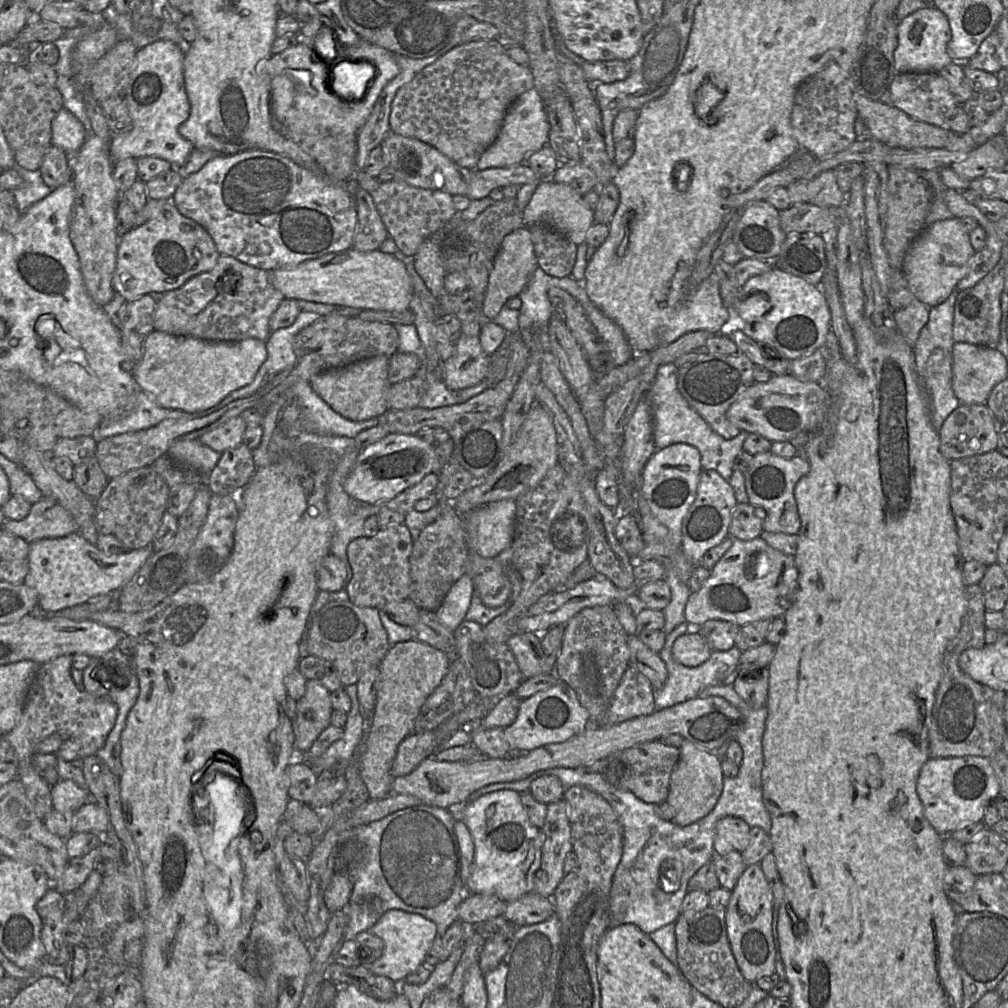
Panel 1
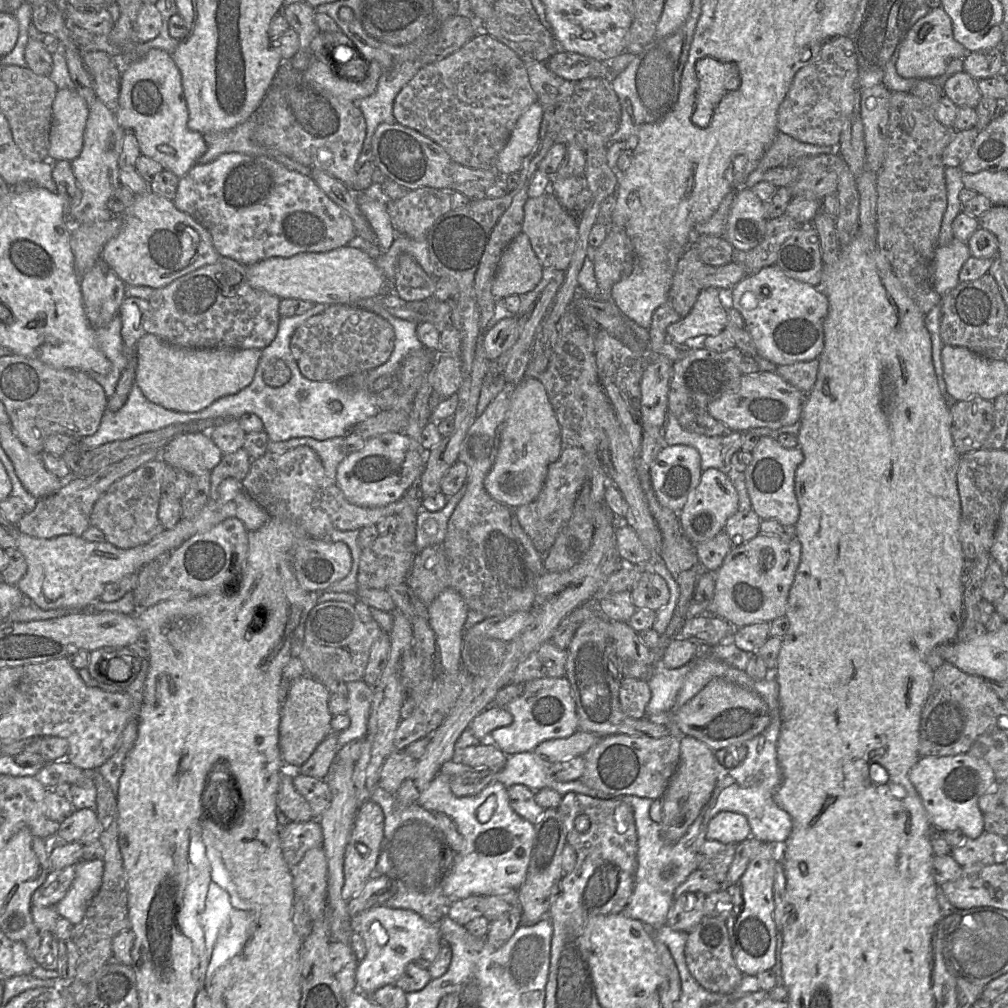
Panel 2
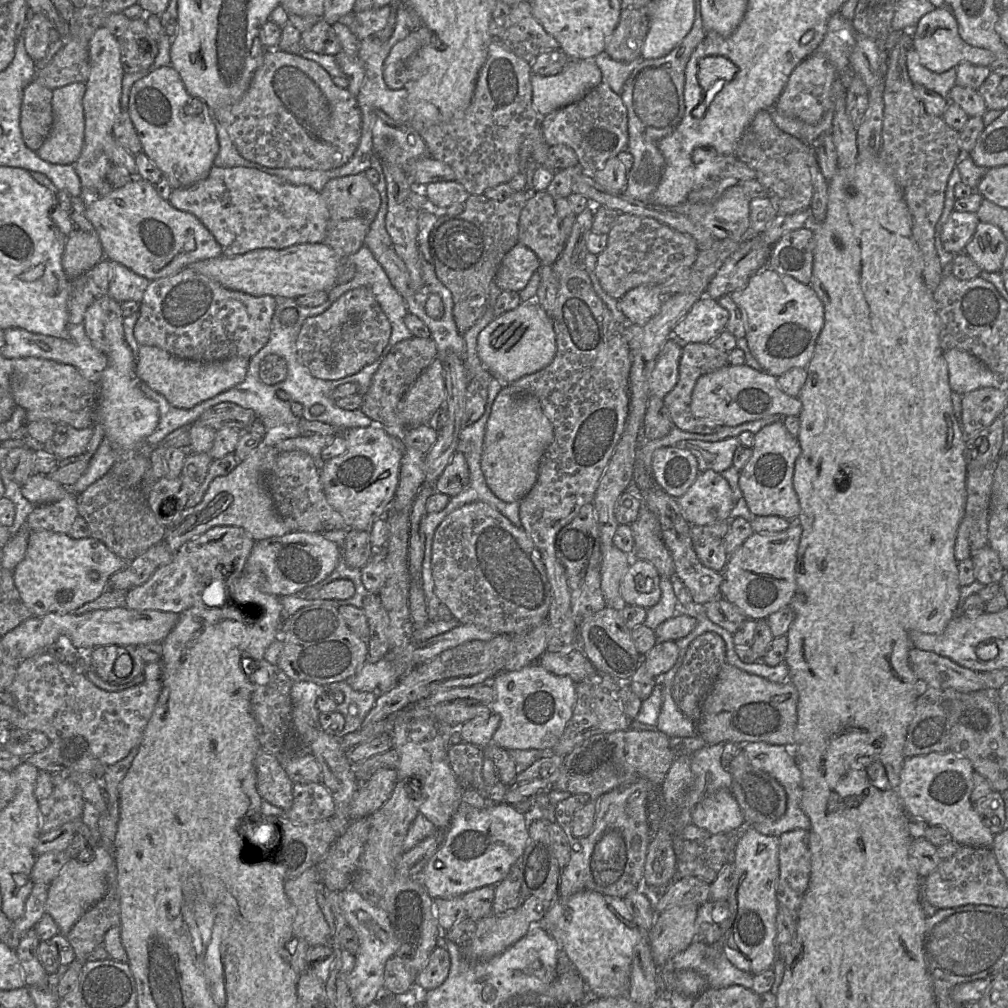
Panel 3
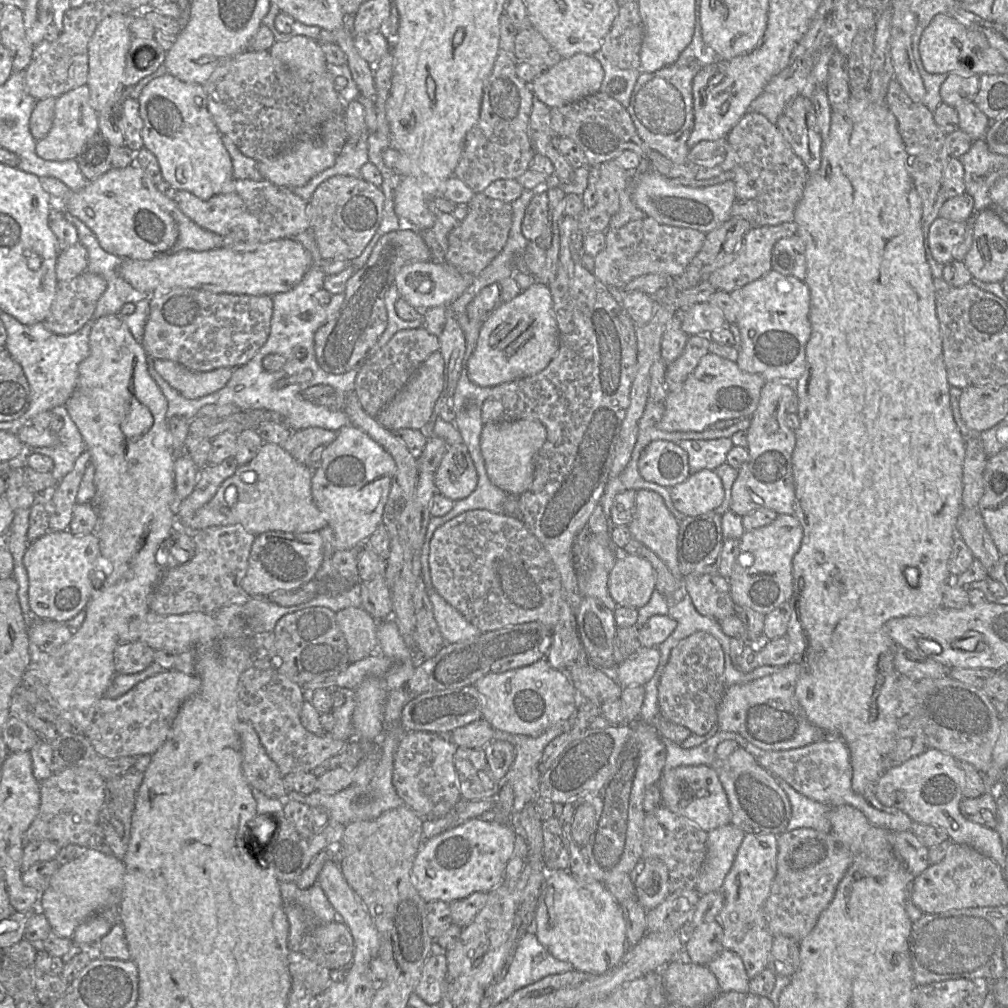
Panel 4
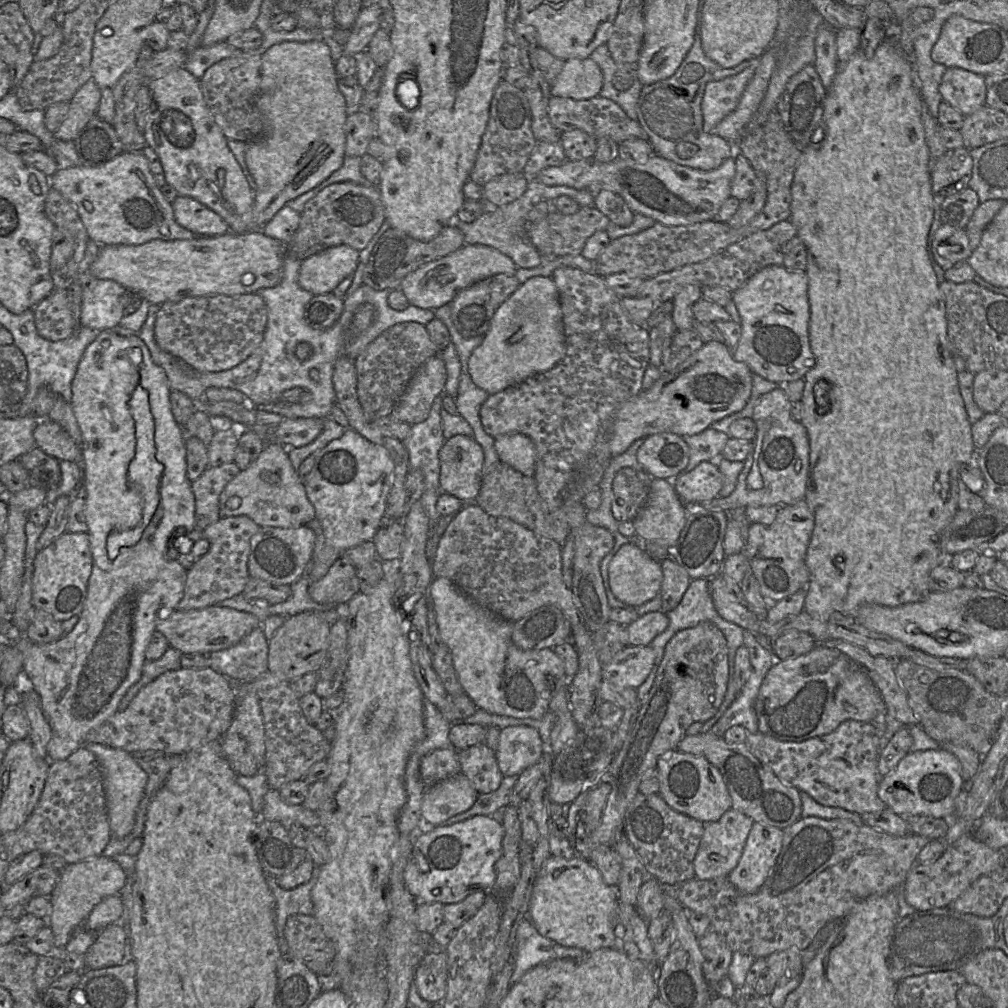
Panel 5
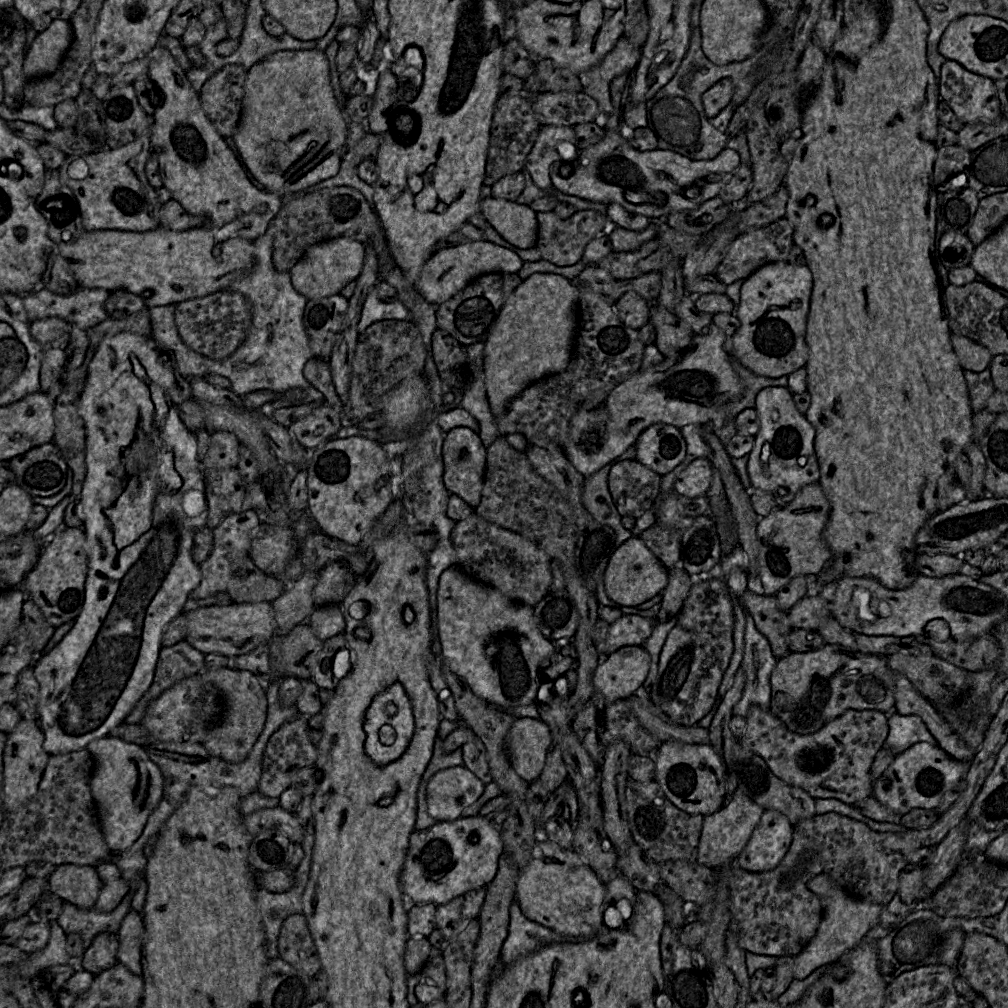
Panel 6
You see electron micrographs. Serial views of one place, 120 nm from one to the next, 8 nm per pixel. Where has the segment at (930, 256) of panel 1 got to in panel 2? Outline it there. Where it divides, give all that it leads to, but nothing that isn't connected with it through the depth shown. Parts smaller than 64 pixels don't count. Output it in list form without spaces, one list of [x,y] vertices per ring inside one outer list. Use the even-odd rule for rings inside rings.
[[[956,238],[946,246],[938,246],[931,263],[931,284],[939,295],[944,295],[959,283],[959,272],[971,256],[967,242]]]

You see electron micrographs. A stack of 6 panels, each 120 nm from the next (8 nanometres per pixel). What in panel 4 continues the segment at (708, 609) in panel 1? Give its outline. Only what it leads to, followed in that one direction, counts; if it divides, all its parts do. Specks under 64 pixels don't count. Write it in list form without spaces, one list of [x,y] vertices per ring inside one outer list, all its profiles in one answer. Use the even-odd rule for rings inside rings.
[[[778,514],[770,524],[745,530],[729,580],[733,602],[766,615],[793,594],[792,561],[803,539],[802,526],[794,514]]]

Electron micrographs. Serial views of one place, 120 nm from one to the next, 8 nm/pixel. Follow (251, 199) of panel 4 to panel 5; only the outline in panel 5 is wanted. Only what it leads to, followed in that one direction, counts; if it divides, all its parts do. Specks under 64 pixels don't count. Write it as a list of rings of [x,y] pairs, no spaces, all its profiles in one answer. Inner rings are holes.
[[[178,195],[171,205],[176,222],[196,236],[222,235],[229,231],[216,212],[194,198]]]

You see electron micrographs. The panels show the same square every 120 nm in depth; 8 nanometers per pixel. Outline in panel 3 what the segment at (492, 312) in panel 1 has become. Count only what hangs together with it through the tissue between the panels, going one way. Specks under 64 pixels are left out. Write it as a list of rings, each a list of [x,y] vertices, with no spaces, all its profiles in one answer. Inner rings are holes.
[[[517,242],[502,259],[494,281],[501,291],[519,292],[540,266],[541,262],[535,253]]]

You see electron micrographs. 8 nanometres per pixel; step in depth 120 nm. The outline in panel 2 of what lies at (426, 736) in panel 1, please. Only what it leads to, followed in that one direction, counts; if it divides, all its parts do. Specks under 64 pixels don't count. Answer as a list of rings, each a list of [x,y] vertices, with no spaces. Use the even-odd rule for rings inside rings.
[[[404,750],[391,753],[380,769],[377,786],[390,794],[394,794],[403,780],[415,768],[418,759],[408,755]]]

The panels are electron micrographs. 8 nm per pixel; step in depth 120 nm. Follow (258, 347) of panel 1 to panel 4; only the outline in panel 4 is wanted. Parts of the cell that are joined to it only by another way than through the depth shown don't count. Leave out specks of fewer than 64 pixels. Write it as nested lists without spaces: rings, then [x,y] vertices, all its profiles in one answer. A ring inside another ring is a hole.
[[[154,359],[153,367],[172,388],[188,399],[197,399],[219,391],[227,384],[234,369],[222,367],[196,372],[164,359]]]

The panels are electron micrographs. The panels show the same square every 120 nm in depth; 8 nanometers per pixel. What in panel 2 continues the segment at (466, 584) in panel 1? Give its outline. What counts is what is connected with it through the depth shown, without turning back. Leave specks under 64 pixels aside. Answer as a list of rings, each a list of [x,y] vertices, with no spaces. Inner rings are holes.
[[[452,587],[446,588],[428,605],[441,671],[445,674],[462,670],[461,644],[468,610],[461,595]]]

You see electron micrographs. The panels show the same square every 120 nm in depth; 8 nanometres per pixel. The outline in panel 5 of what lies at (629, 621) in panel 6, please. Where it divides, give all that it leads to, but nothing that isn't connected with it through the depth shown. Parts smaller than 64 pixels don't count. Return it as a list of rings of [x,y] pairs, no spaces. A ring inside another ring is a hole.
[[[662,611],[639,616],[627,626],[629,646],[648,646],[669,624],[667,614]]]

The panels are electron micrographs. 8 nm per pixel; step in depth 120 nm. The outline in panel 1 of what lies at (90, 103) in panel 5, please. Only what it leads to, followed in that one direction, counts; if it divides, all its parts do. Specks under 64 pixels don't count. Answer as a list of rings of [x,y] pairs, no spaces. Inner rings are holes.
[[[63,107],[52,121],[52,145],[75,155],[87,138],[83,124],[69,110]]]

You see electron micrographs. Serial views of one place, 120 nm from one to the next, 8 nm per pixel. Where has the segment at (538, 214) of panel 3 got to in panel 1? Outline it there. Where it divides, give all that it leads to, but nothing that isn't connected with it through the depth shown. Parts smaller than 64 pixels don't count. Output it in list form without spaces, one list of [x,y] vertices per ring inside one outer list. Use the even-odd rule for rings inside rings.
[[[544,224],[528,227],[538,266],[552,277],[571,275],[577,245]]]

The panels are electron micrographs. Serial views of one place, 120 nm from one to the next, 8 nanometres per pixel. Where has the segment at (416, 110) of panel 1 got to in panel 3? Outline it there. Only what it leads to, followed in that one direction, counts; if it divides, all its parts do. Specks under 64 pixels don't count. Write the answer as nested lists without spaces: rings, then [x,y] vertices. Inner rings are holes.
[[[494,39],[488,47],[486,61],[478,73],[474,94],[469,107],[464,112],[456,113],[454,118],[448,122],[426,126],[421,131],[417,131],[418,134],[424,139],[427,146],[427,153],[430,155],[430,157],[450,166],[455,173],[456,181],[459,182],[470,195],[483,194],[488,188],[495,187],[501,183],[508,183],[513,176],[524,170],[524,165],[521,163],[519,157],[520,146],[525,136],[530,133],[537,125],[539,125],[540,121],[540,116],[536,112],[532,103],[531,75],[532,72],[530,63],[511,52],[503,45],[500,40]]]

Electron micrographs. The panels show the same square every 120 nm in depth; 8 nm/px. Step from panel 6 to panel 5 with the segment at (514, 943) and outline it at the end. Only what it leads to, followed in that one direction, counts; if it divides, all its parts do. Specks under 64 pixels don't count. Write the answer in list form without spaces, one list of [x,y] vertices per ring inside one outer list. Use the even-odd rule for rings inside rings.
[[[528,917],[523,918],[516,930],[513,950],[514,969],[510,986],[515,984],[528,970],[554,959],[582,957],[587,951],[576,947],[562,946],[542,936]]]

